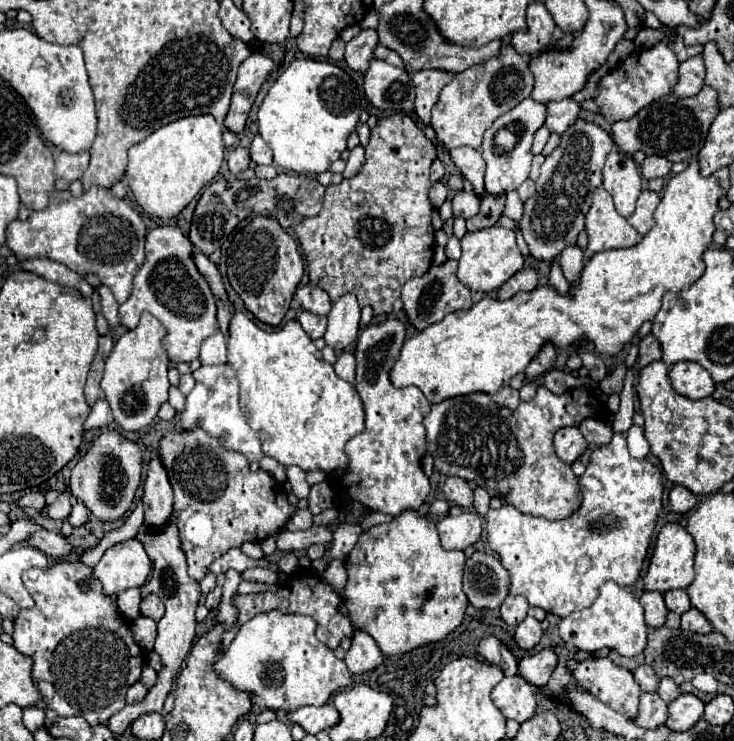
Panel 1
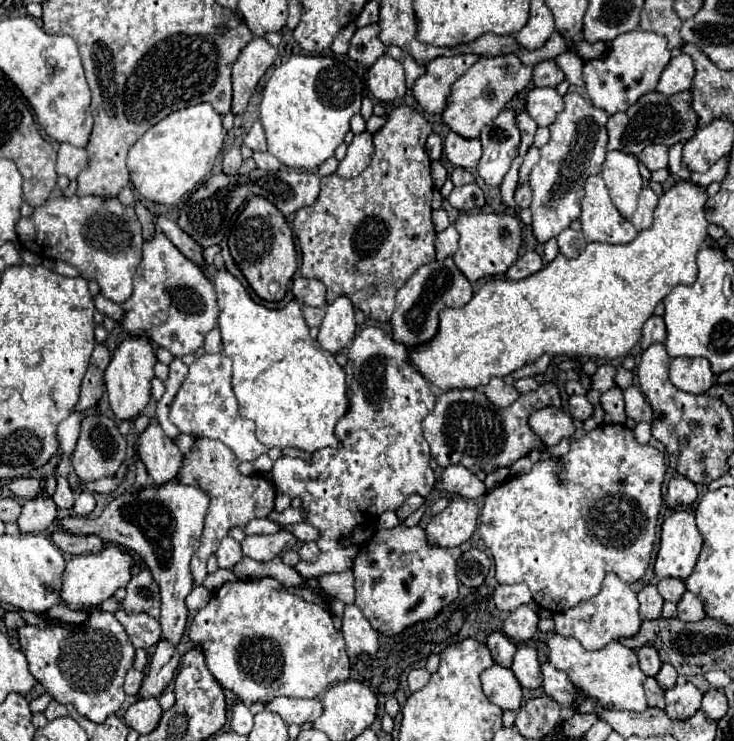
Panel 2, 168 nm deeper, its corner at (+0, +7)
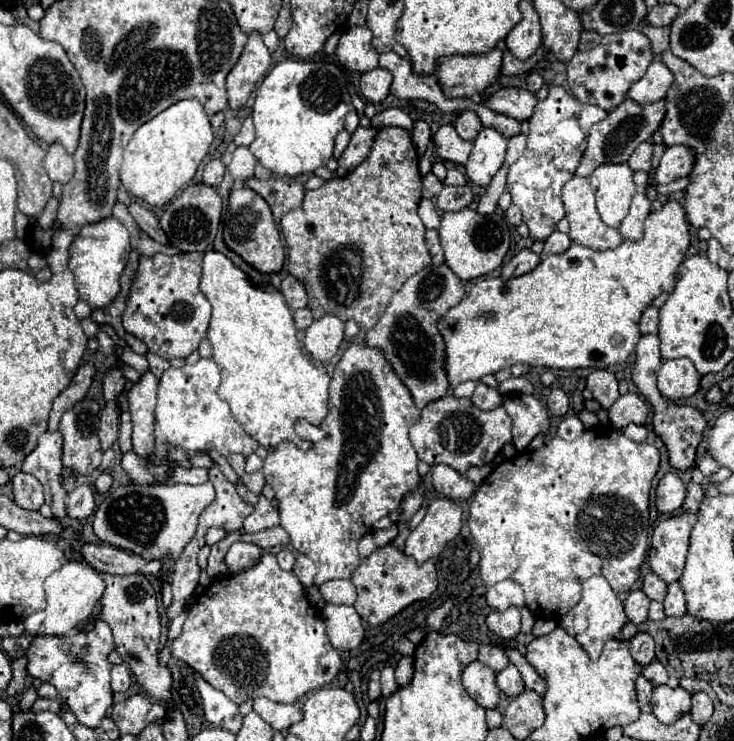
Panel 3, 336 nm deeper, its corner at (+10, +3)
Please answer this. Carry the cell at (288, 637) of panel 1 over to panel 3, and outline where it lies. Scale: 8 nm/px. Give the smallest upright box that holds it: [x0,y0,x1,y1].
[171,553,341,703]

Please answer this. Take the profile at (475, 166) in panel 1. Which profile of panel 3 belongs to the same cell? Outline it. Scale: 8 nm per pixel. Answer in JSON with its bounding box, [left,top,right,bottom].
[435,125,473,165]

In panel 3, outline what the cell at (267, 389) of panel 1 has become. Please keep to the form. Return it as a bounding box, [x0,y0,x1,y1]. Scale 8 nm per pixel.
[201,251,329,449]

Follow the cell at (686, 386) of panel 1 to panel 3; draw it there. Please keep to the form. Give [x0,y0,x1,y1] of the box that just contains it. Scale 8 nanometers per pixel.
[657,359,701,399]

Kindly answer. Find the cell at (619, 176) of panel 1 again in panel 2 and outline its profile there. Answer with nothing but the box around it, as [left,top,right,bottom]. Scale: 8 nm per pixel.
[601,151,643,219]

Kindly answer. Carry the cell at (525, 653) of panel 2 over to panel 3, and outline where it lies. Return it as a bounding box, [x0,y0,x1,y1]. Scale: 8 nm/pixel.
[497,663,525,697]

